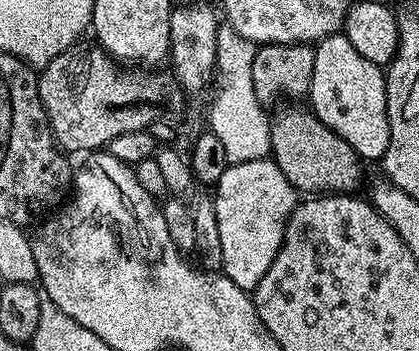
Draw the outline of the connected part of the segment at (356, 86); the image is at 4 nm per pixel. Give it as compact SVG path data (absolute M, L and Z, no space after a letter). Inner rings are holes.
M341 32L332 34L315 43L314 72L310 91L310 109L352 148L361 159L383 159L390 144L390 120L388 119L388 93L386 92L385 71L375 66Z

